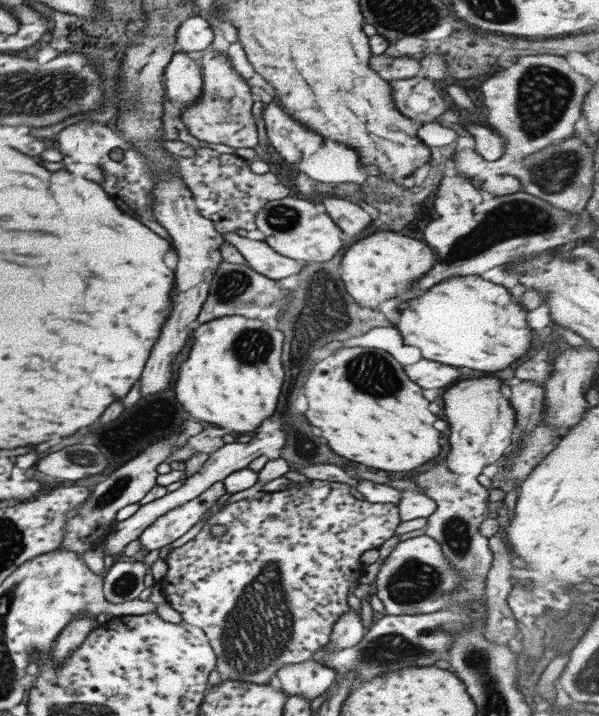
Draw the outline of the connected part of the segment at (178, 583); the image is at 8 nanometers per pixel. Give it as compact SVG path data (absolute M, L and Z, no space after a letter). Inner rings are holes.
M308 479L307 483L291 481L286 488L279 491L258 492L254 498L238 500L222 507L219 512L213 514L203 524L201 531L196 534L195 538L169 552L165 558L168 572L159 582L159 587L168 601L168 605L184 618L186 624L202 628L206 632L217 656L216 669L222 681L240 680L240 682L252 682L252 684L268 684L281 666L312 659L313 654L331 640L334 623L342 618L342 614L346 614L351 609L347 602L348 595L350 595L348 588L353 583L359 584L361 576L364 575L365 565L360 562L360 557L368 550L378 549L385 541L394 536L395 528L401 522L399 506L392 503L373 503L356 499L352 495L352 490L354 487L343 482ZM216 524L222 524L226 527L224 535L213 536L210 534L212 526L216 526Z

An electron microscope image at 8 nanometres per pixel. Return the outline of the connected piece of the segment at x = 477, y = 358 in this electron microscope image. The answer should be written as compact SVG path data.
M456 275L437 282L424 294L412 297L402 304L400 318L394 326L402 334L404 344L419 348L424 359L456 368L467 366L472 370L491 374L520 360L520 356L526 354L532 345L532 328L526 323L527 312L518 304L518 300L512 300L512 295L503 285L495 284L481 275Z

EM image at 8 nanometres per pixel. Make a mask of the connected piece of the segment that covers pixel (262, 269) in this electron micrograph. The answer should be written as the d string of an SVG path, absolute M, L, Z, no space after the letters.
M235 232L226 233L223 235L223 240L230 242L240 251L254 272L272 280L282 280L286 276L298 274L302 268L296 259L278 254L264 241L251 240Z

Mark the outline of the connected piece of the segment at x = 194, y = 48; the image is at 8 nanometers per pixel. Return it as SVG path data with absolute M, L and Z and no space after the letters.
M199 12L188 17L177 29L176 51L201 52L213 43L213 28L205 15Z

